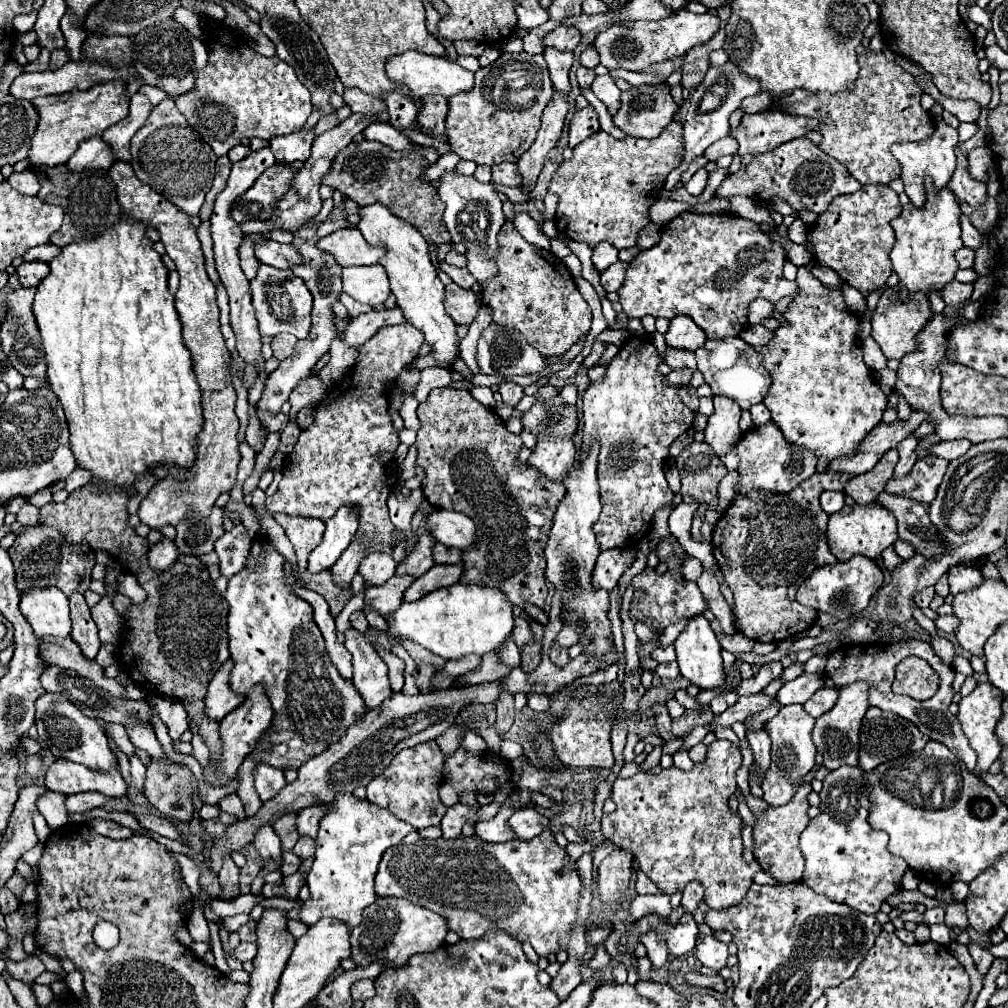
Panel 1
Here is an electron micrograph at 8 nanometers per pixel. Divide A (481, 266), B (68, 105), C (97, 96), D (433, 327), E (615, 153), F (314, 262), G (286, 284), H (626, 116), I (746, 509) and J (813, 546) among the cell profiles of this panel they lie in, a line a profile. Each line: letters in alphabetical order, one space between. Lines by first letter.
A
B C
D
E
F
G
H
I J

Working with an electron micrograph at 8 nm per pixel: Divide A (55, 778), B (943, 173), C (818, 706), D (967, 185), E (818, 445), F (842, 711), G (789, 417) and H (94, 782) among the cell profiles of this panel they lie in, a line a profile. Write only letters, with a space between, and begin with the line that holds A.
A H
B
C
D
E G
F

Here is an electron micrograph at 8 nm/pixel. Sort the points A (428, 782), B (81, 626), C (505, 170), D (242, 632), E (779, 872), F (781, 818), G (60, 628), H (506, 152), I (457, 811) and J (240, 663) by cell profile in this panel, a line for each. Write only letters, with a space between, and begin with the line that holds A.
A
B
C
D J
E F
G
H
I

